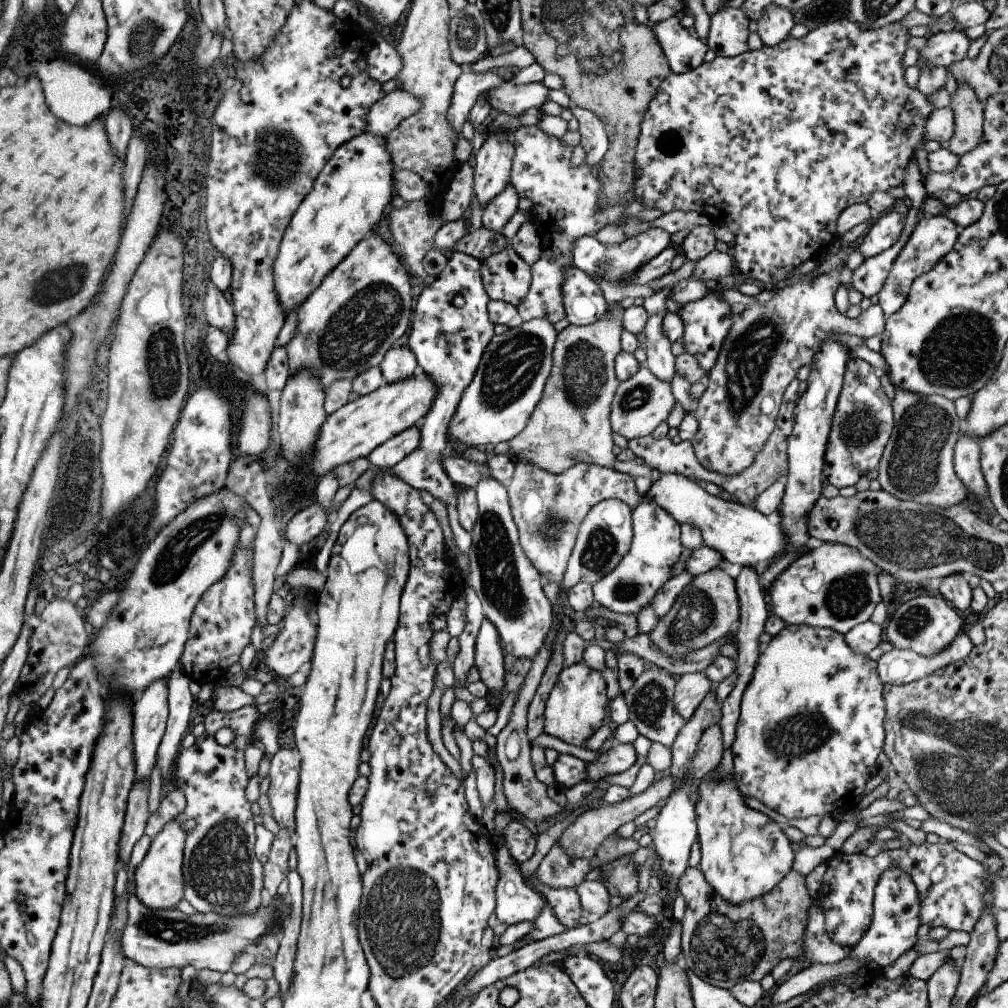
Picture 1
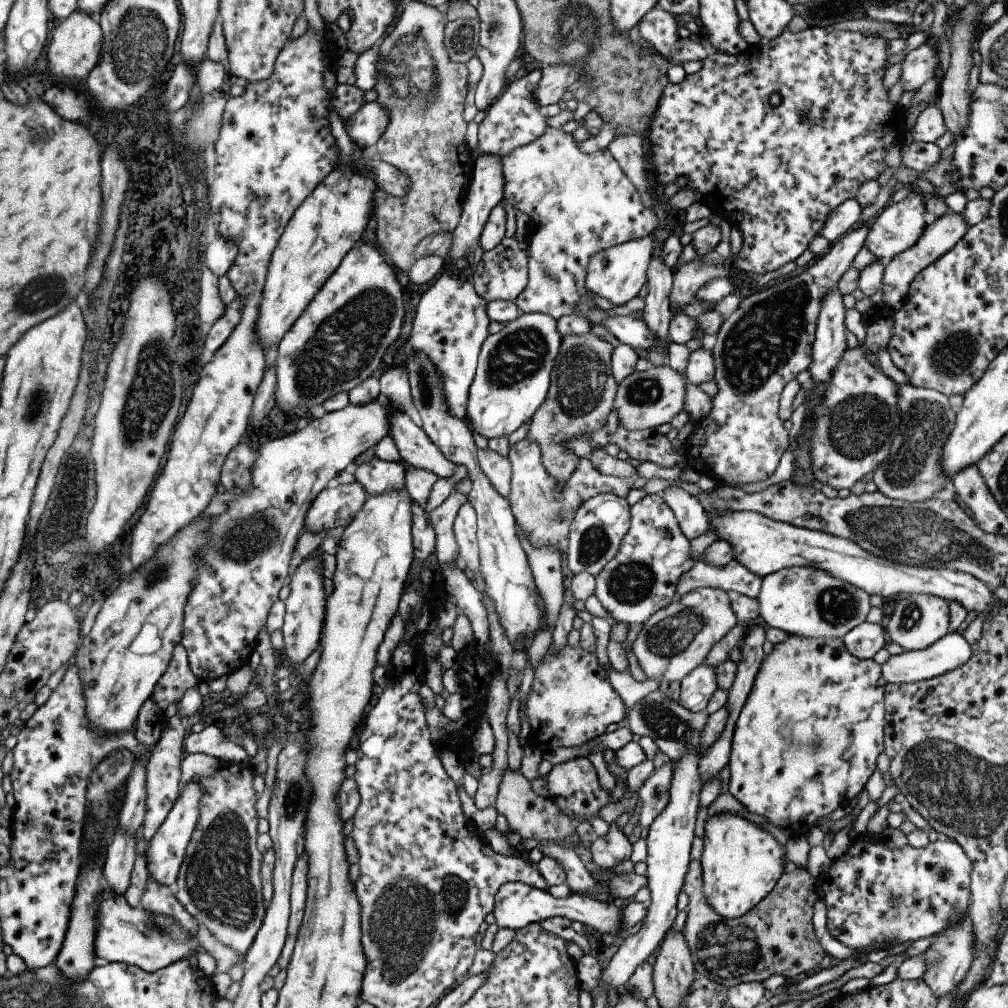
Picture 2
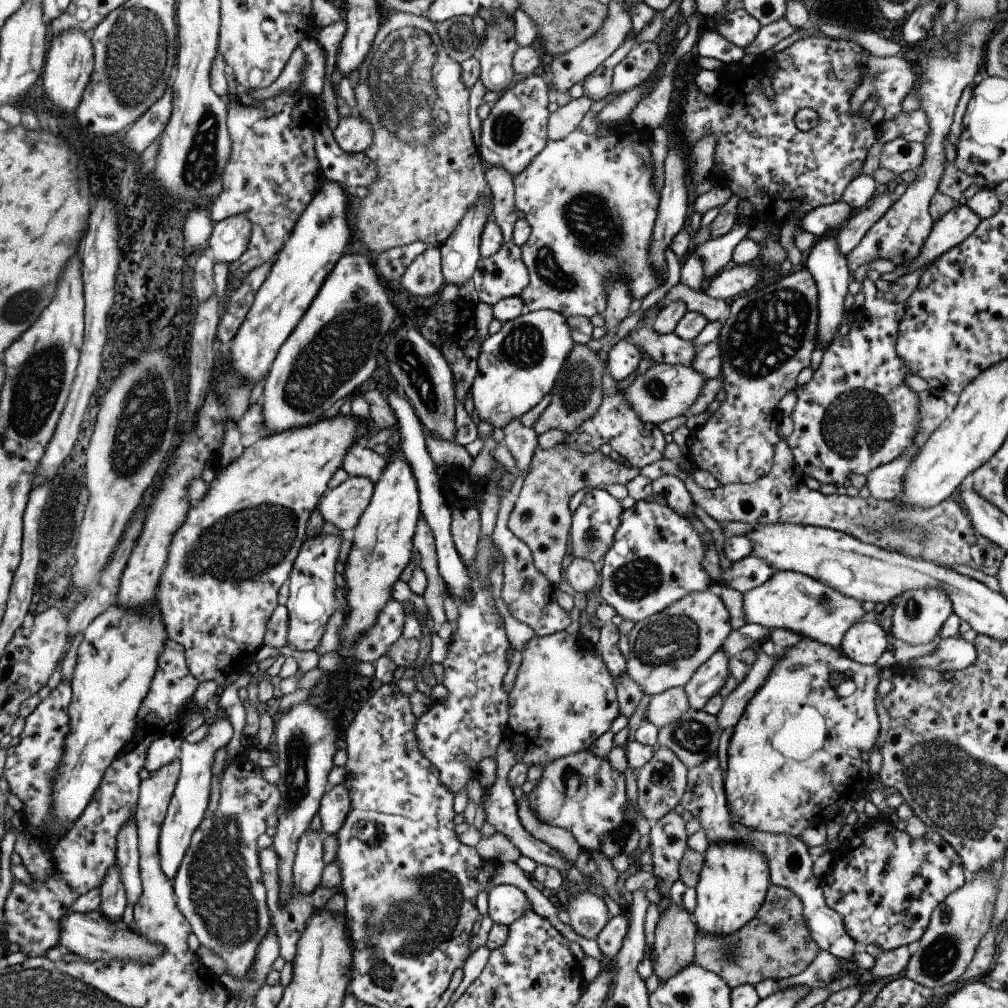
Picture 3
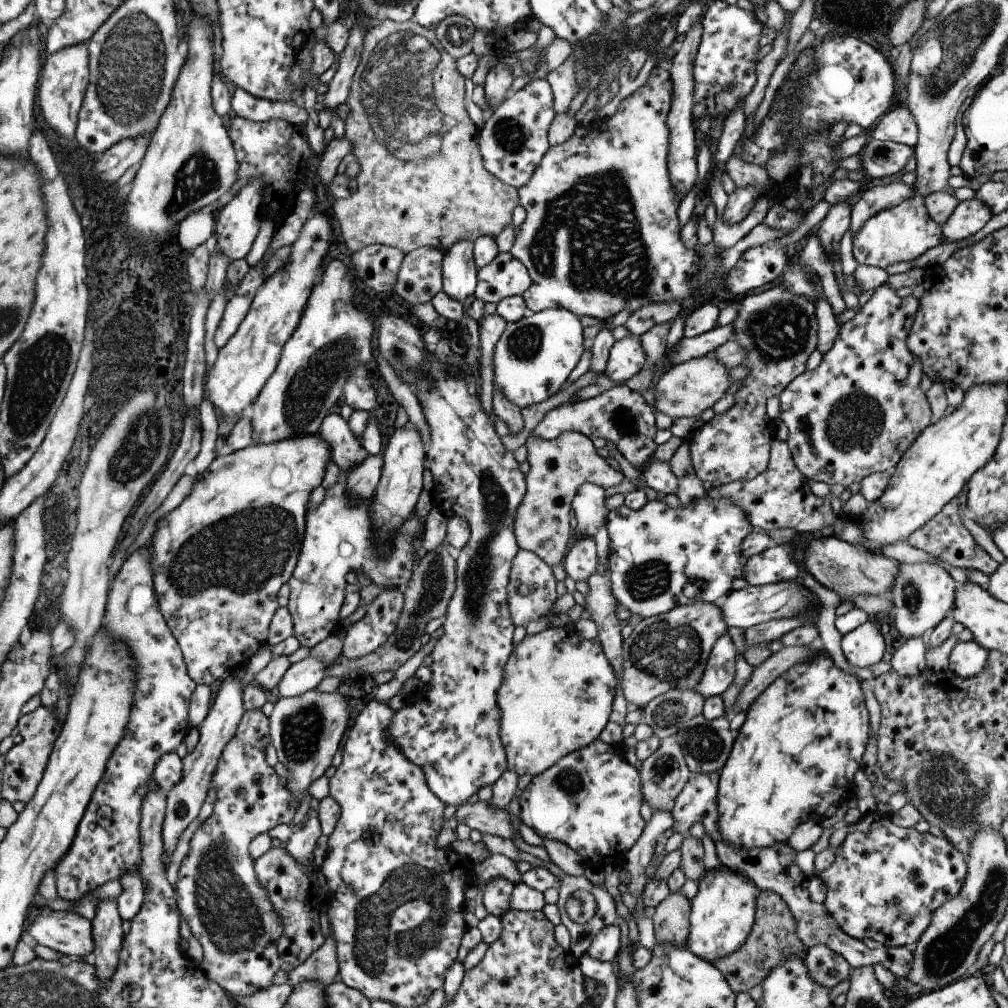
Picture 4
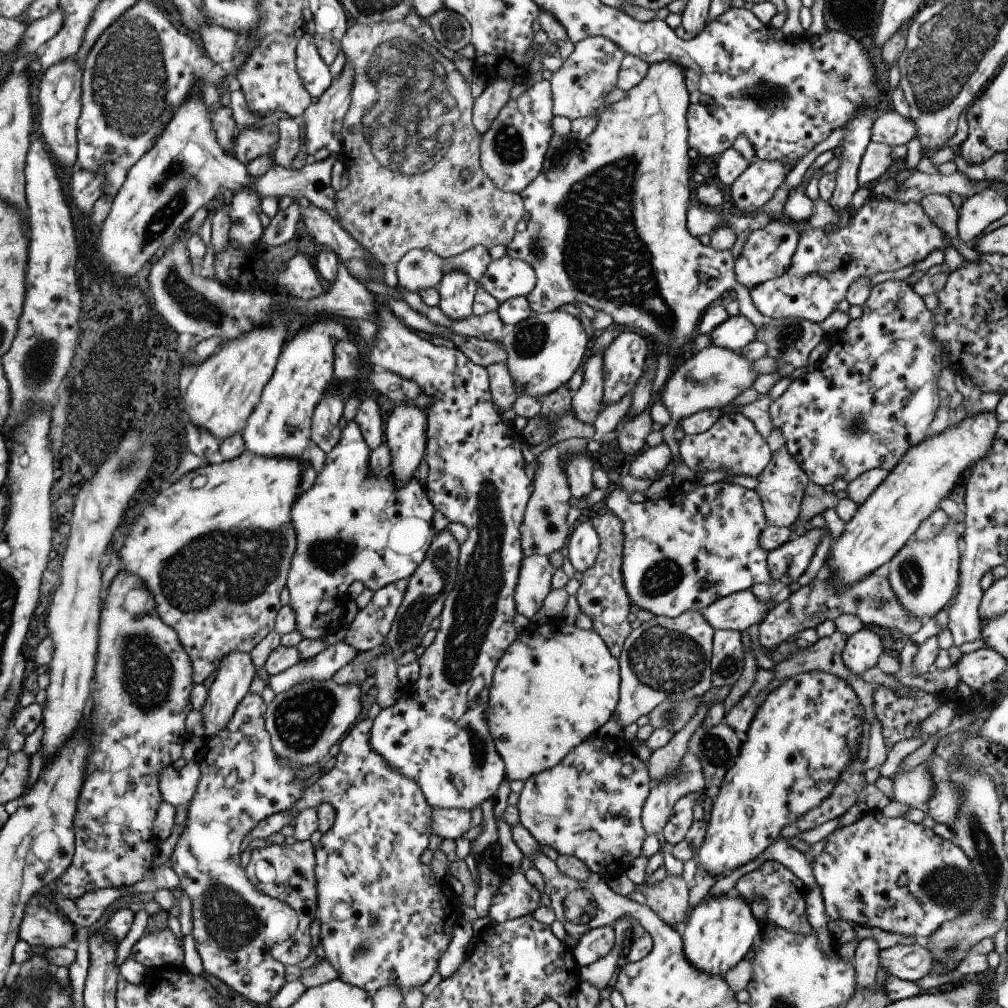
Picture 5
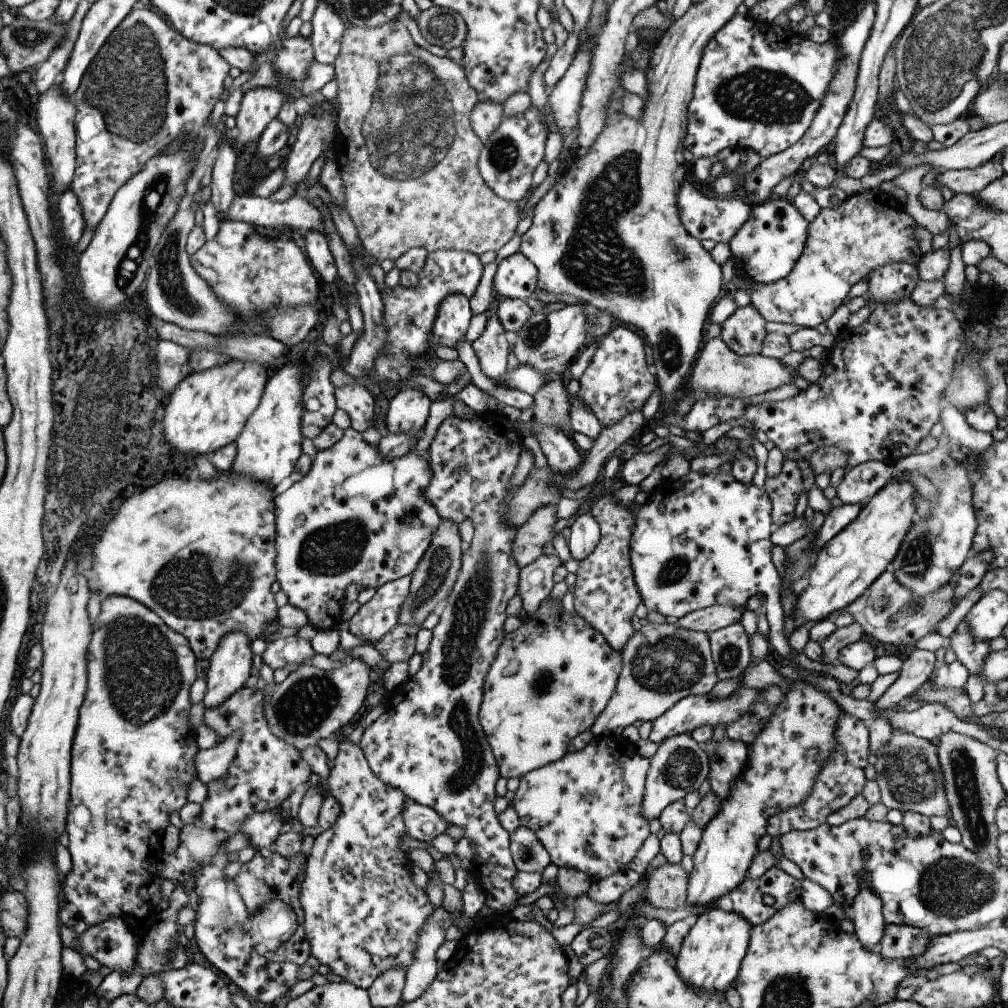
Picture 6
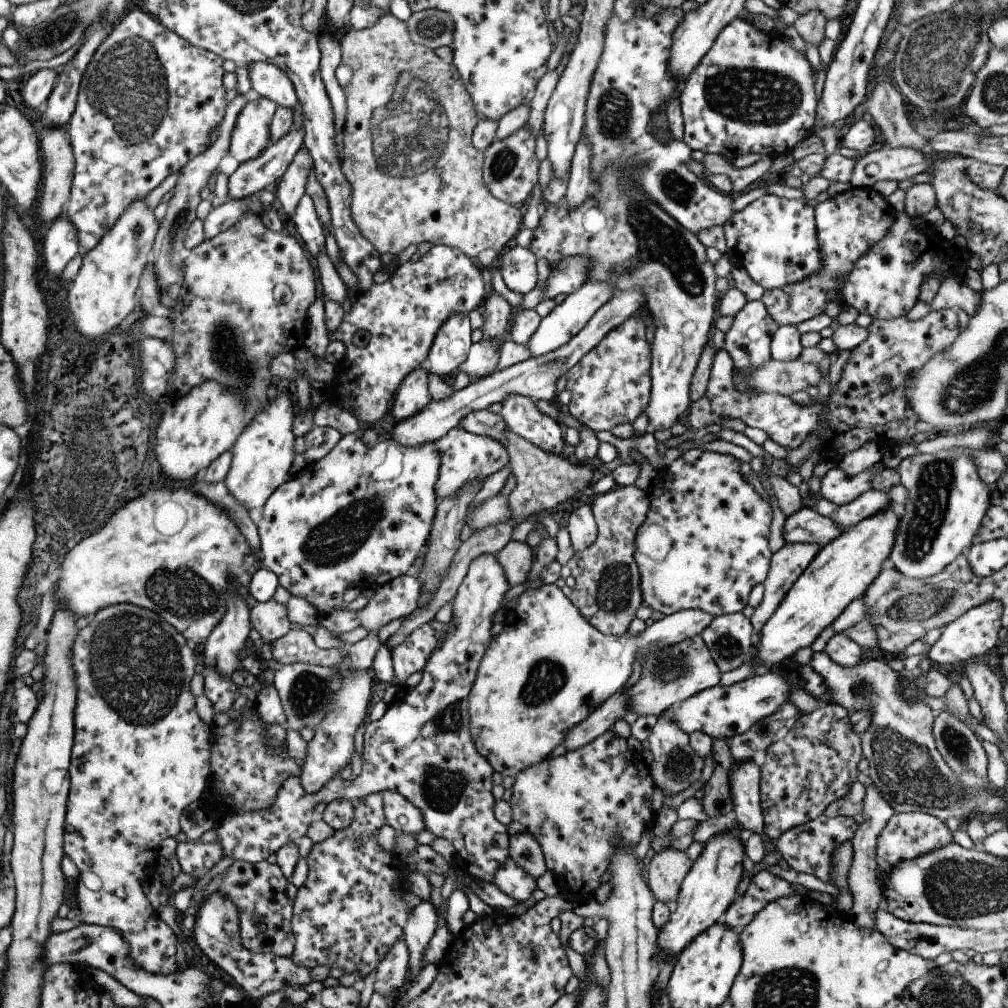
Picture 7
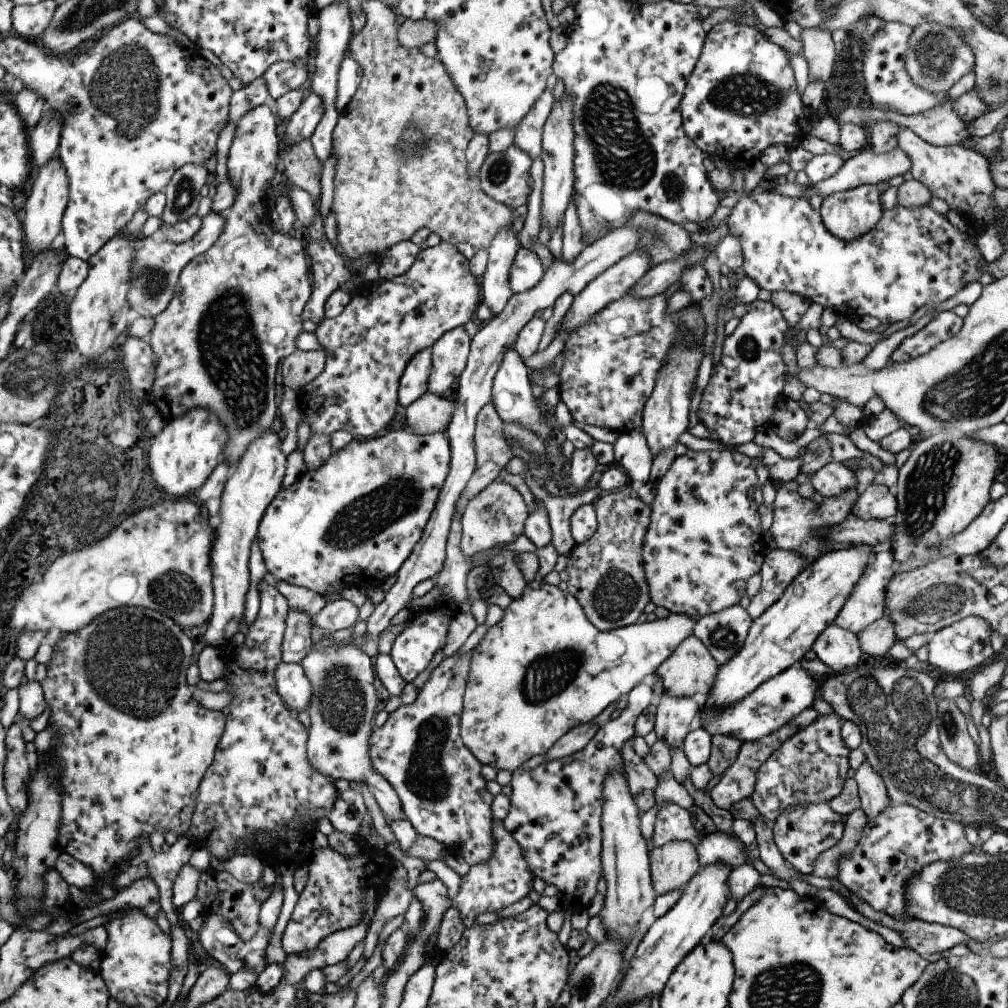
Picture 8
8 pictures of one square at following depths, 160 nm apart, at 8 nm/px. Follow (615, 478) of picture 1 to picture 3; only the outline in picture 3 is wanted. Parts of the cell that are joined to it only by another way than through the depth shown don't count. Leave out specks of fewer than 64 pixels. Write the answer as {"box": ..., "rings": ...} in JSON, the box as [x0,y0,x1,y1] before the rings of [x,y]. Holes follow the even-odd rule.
{"box":[502,419,538,476],"rings":[[[519,419],[509,421],[503,428],[502,444],[509,450],[509,454],[515,461],[513,474],[524,476],[530,469],[530,462],[538,446],[537,437],[532,427],[527,428],[519,422]]]}

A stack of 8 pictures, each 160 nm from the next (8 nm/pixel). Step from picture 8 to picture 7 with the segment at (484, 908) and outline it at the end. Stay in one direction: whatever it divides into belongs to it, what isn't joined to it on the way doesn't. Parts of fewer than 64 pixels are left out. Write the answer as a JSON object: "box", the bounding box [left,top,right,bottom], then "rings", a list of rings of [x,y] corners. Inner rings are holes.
{"box":[491,856,536,902],"rings":[[[509,856],[495,870],[491,884],[517,902],[527,900],[536,890],[536,880],[525,874]]]}

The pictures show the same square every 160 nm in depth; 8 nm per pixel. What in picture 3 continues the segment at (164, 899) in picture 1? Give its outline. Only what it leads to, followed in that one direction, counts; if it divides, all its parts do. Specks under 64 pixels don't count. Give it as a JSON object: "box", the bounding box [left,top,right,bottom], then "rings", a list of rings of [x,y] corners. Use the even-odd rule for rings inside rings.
{"box":[157,719,232,881],"rings":[[[227,719],[212,720],[209,722],[209,726],[207,736],[201,742],[194,745],[183,743],[178,751],[180,773],[172,790],[157,841],[159,866],[161,872],[170,881],[181,864],[185,849],[189,846],[191,835],[204,818],[203,812],[205,812],[207,802],[209,802],[213,753],[218,748],[225,747],[232,737],[232,726]]]}

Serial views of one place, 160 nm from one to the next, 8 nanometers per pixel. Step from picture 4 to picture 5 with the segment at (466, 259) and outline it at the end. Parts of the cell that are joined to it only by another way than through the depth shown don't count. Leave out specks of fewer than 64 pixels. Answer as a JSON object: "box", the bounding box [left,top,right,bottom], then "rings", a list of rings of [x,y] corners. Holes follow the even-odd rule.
{"box":[436,270,477,320],"rings":[[[459,270],[442,274],[436,288],[439,298],[437,308],[441,316],[451,320],[469,318],[477,286],[467,274],[461,274]]]}

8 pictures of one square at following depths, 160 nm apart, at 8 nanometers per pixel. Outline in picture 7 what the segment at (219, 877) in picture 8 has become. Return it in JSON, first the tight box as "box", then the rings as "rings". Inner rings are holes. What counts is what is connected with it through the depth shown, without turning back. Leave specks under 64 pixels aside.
{"box":[217,860,296,957],"rings":[[[266,860],[259,863],[234,861],[221,874],[217,892],[229,898],[238,912],[240,943],[244,950],[289,957],[295,944],[289,923],[296,888],[290,880],[283,878],[276,864],[269,864]]]}

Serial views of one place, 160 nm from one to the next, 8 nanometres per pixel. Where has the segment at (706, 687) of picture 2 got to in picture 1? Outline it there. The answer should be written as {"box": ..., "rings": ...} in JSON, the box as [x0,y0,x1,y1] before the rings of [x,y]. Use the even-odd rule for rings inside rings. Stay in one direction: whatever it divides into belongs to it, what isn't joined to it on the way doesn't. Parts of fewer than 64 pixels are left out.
{"box":[673,671,712,720],"rings":[[[701,671],[681,675],[677,683],[673,685],[673,708],[675,708],[675,712],[683,720],[691,718],[693,712],[697,710],[699,702],[704,700],[712,687],[710,681]]]}

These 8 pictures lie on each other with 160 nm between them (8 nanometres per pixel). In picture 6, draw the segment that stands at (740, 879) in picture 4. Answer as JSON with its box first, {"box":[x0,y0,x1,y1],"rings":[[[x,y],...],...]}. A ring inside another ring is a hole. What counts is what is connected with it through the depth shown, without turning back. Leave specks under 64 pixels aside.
{"box":[675,906,751,994],"rings":[[[712,906],[697,915],[695,924],[687,932],[675,960],[675,974],[697,994],[724,994],[736,980],[746,954],[751,925],[735,912],[723,912]]]}

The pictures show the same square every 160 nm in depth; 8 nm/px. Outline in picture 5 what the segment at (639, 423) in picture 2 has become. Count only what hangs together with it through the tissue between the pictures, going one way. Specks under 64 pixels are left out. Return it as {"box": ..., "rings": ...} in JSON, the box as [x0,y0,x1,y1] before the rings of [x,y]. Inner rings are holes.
{"box":[657,344,759,428],"rings":[[[713,344],[693,353],[667,378],[657,398],[669,413],[668,425],[674,428],[677,422],[691,414],[712,408],[722,409],[729,405],[737,394],[751,388],[753,381],[759,376],[751,368],[751,364],[751,360],[743,358],[737,351],[726,350]]]}

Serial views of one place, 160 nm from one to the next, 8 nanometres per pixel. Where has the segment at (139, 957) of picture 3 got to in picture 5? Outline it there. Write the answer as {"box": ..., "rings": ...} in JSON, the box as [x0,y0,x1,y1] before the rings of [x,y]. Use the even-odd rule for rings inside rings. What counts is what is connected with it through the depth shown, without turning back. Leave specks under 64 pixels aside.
{"box":[17,901,74,948],"rings":[[[30,901],[23,910],[17,938],[31,948],[73,946],[74,928],[59,911],[46,910],[37,902]]]}

